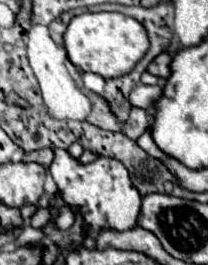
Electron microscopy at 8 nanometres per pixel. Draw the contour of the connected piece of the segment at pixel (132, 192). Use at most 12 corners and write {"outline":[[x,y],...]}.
{"outline":[[53,150],[49,172],[81,212],[87,248],[137,224],[141,196],[119,160],[79,164]]}

